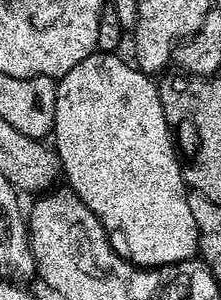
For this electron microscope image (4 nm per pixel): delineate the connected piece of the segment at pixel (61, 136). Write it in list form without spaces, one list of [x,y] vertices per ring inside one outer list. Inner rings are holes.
[[[97,53],[86,57],[86,61],[78,61],[70,73],[61,75],[56,85],[56,108],[54,109],[54,125],[52,126],[52,135],[54,150],[60,158],[63,178],[68,178],[67,186],[77,195],[77,197],[88,206],[98,217],[98,221],[104,226],[104,231],[108,235],[110,245],[126,261],[130,261],[135,267],[169,267],[172,263],[189,262],[197,254],[200,245],[200,234],[198,225],[194,221],[194,213],[190,213],[190,201],[188,196],[190,188],[184,182],[184,174],[180,172],[180,160],[174,142],[172,130],[168,128],[168,122],[162,109],[160,100],[160,89],[157,80],[139,67],[128,63],[116,53]]]

